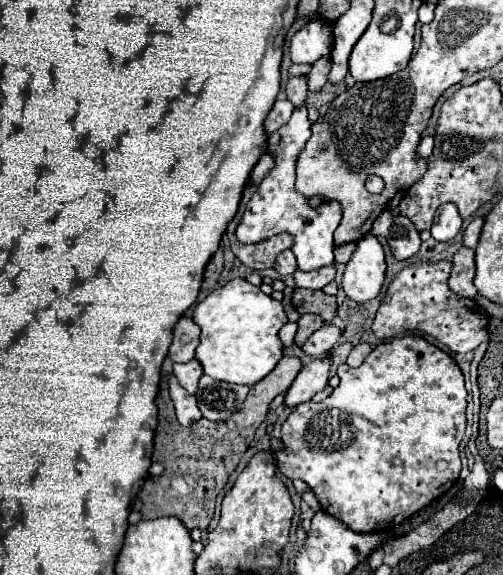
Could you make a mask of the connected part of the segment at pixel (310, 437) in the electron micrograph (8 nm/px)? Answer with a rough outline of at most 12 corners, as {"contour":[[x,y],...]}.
{"contour":[[420,335],[282,425],[276,465],[356,533],[460,475],[466,387]]}

